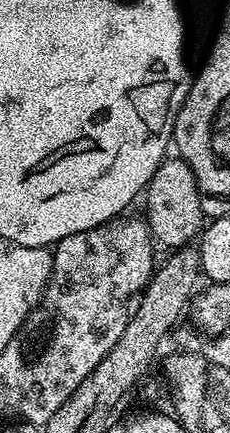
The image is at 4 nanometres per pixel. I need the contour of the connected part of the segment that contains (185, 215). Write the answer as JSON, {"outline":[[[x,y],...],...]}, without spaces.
{"outline":[[[177,156],[163,159],[142,194],[144,221],[155,243],[166,246],[168,250],[189,245],[199,235],[204,224],[201,199],[187,162]]]}

